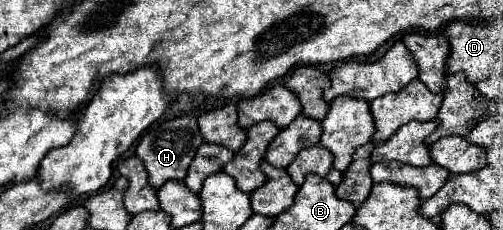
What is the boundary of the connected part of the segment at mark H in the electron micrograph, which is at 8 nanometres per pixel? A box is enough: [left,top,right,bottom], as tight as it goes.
[136,115,204,189]

